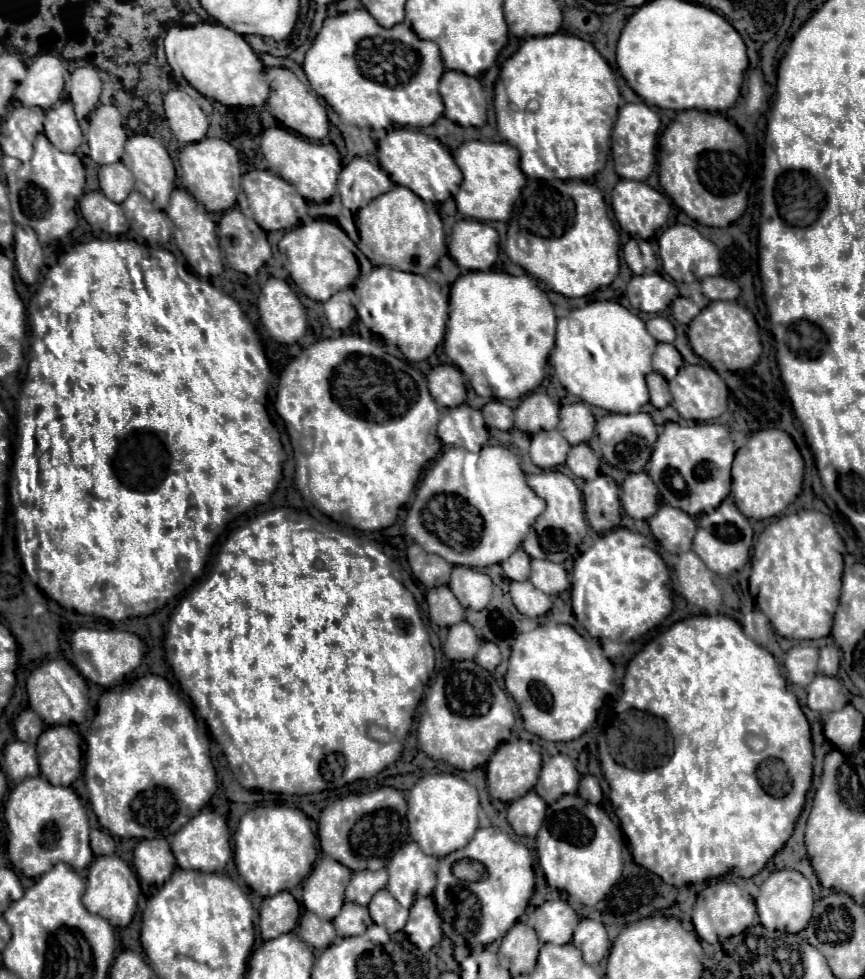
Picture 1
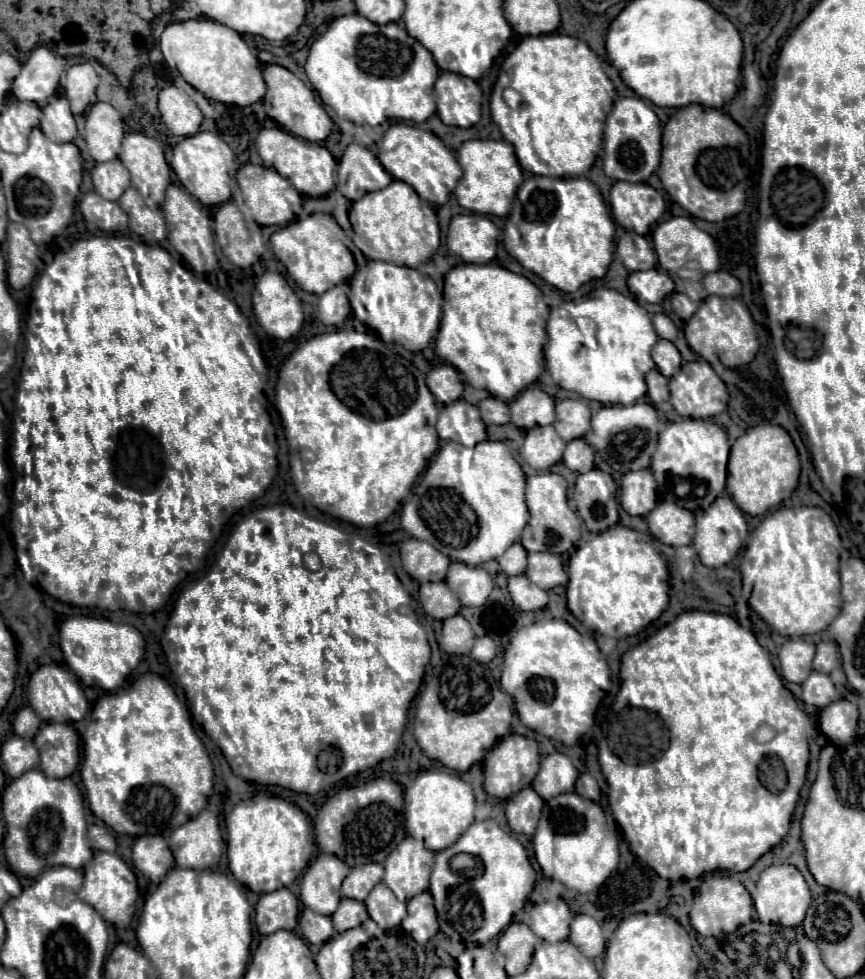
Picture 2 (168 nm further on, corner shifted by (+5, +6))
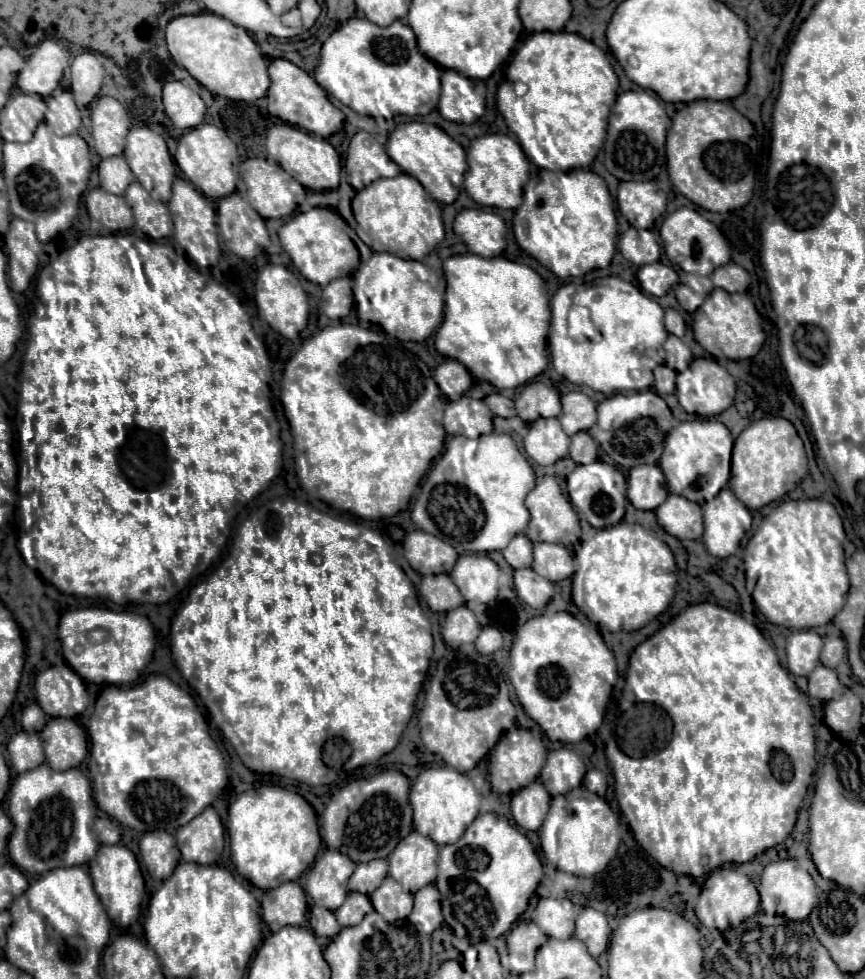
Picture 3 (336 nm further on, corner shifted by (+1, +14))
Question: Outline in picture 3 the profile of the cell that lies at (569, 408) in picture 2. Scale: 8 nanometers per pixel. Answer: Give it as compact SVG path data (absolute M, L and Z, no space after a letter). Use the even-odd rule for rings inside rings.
M569 392L561 396L561 404L563 412L559 422L569 436L581 430L589 430L595 424L595 402L583 392Z

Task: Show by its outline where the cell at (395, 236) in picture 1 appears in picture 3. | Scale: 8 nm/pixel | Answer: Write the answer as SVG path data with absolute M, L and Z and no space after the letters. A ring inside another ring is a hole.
M401 172L395 178L379 178L359 190L352 210L359 238L376 252L390 252L401 258L423 260L444 239L440 205L431 199L417 178Z

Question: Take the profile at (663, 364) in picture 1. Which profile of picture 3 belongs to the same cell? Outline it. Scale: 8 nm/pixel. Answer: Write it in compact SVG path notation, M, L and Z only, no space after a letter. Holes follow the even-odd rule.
M673 334L665 340L663 350L665 350L665 356L667 356L665 364L671 366L677 372L683 372L689 366L689 362L693 360L693 354L691 354L689 346L681 338L675 338Z

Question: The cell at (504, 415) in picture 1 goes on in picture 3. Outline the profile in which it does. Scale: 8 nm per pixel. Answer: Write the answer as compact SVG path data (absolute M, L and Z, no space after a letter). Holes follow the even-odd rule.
M491 394L485 398L485 404L491 408L491 412L495 416L501 416L501 418L511 418L511 416L517 416L515 412L515 404L511 398L505 398L501 394Z

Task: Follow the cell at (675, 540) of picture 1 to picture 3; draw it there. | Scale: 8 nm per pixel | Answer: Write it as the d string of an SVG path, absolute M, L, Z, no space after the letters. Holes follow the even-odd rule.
M669 494L667 502L663 502L657 510L657 522L675 538L685 540L697 540L703 534L703 514L699 504L677 496Z

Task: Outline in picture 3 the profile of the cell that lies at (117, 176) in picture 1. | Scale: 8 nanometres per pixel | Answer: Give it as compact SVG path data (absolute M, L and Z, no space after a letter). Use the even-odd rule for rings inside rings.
M113 156L113 158L101 160L97 172L99 172L101 188L111 194L117 194L117 196L123 196L127 186L135 180L135 176L131 174L131 168L127 166L123 156Z

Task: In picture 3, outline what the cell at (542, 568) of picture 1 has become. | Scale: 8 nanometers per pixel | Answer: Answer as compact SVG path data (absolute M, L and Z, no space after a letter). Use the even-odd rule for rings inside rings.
M543 542L533 546L533 554L535 554L533 570L543 578L557 582L573 574L573 558L565 546Z

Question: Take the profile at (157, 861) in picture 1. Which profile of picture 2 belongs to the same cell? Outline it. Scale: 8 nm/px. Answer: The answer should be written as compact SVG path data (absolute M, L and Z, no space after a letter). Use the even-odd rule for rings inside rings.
M147 834L139 836L133 844L133 864L145 878L159 884L169 868L173 868L175 860L163 836Z

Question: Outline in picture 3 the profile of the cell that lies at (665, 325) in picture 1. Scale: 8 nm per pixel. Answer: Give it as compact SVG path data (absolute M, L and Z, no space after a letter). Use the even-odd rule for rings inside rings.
M671 308L665 310L665 328L679 338L685 334L685 320L677 310L671 310Z

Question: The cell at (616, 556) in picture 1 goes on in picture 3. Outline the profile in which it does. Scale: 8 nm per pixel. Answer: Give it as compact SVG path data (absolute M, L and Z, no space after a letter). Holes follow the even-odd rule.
M581 521L582 535L574 544L575 574L572 600L587 618L611 632L633 632L659 616L673 600L677 574L675 558L665 542L639 524L593 528Z

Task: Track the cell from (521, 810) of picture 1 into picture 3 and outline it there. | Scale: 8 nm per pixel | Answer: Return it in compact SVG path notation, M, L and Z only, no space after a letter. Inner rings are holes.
M533 782L531 786L525 786L517 794L513 794L511 814L517 826L521 826L523 830L539 830L549 810L549 802L551 796L541 782Z

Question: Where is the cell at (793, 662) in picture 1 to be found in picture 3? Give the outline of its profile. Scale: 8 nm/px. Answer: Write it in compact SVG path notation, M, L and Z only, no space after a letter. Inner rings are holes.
M797 630L787 640L787 668L795 676L807 676L817 664L823 640L813 630Z

